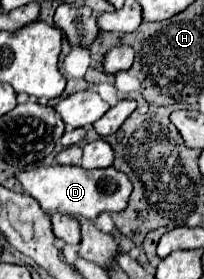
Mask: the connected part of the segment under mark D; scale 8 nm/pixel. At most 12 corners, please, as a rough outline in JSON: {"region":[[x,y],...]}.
{"region":[[116,168],[16,172],[44,210],[96,218],[132,192]]}

